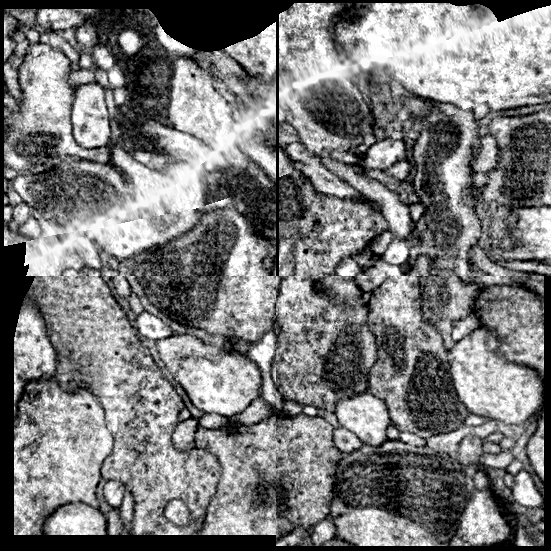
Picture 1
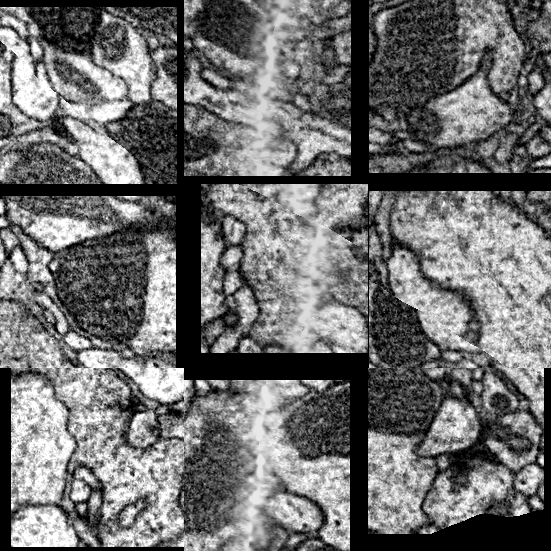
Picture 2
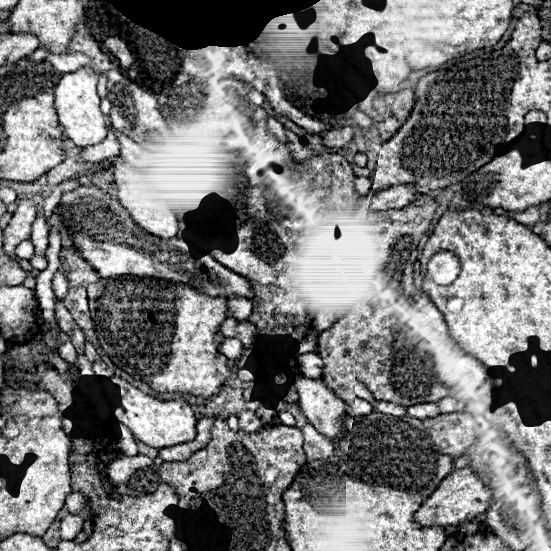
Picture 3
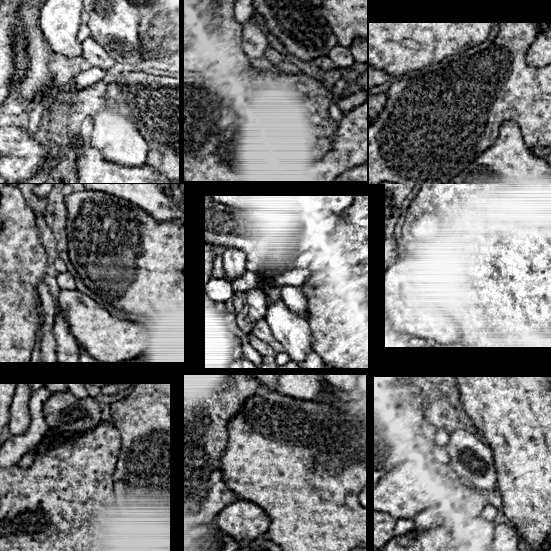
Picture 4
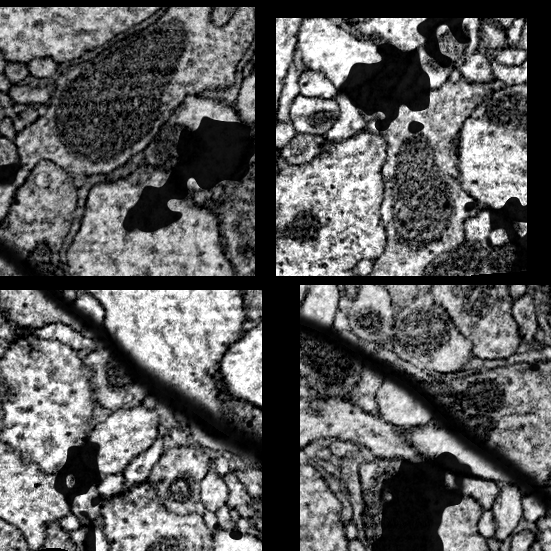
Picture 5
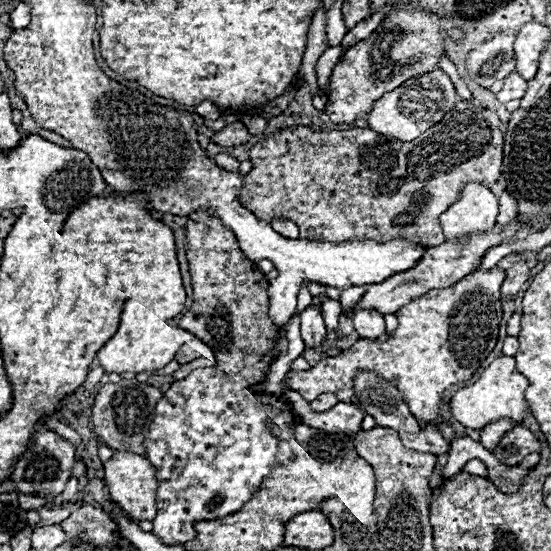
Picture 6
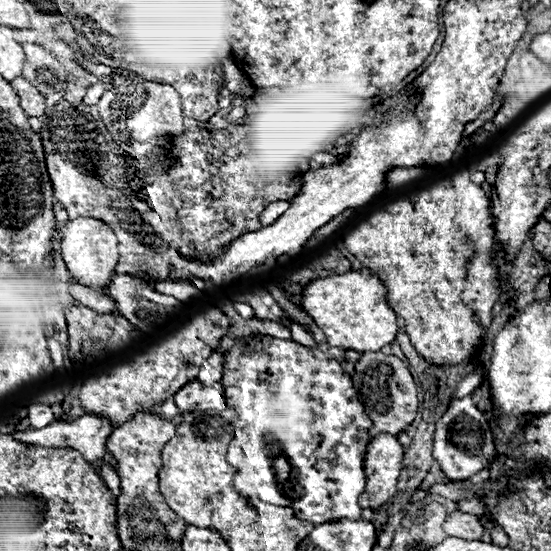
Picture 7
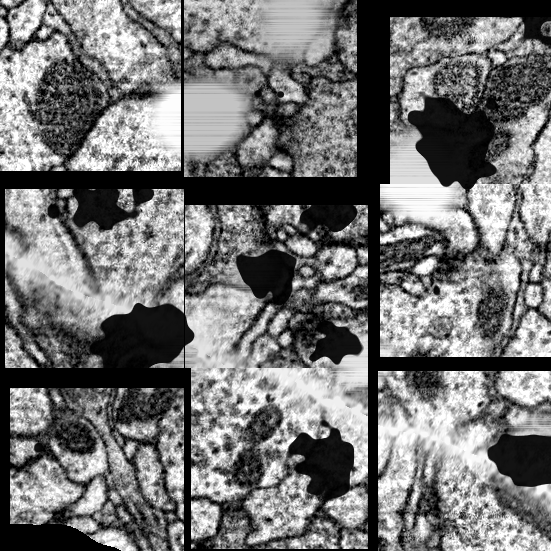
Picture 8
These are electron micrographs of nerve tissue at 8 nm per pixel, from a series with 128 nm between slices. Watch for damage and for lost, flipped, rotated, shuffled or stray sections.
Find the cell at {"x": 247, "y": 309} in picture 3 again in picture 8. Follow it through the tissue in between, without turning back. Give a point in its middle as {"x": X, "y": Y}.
{"x": 411, "y": 283}

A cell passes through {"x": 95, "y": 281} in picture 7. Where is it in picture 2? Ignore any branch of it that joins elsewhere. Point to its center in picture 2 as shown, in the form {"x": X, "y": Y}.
{"x": 113, "y": 161}

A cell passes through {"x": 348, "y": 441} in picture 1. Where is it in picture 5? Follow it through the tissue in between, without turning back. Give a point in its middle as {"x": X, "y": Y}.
{"x": 510, "y": 57}

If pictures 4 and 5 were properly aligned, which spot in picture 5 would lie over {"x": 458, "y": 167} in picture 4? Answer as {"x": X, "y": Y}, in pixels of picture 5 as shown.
{"x": 137, "y": 144}

